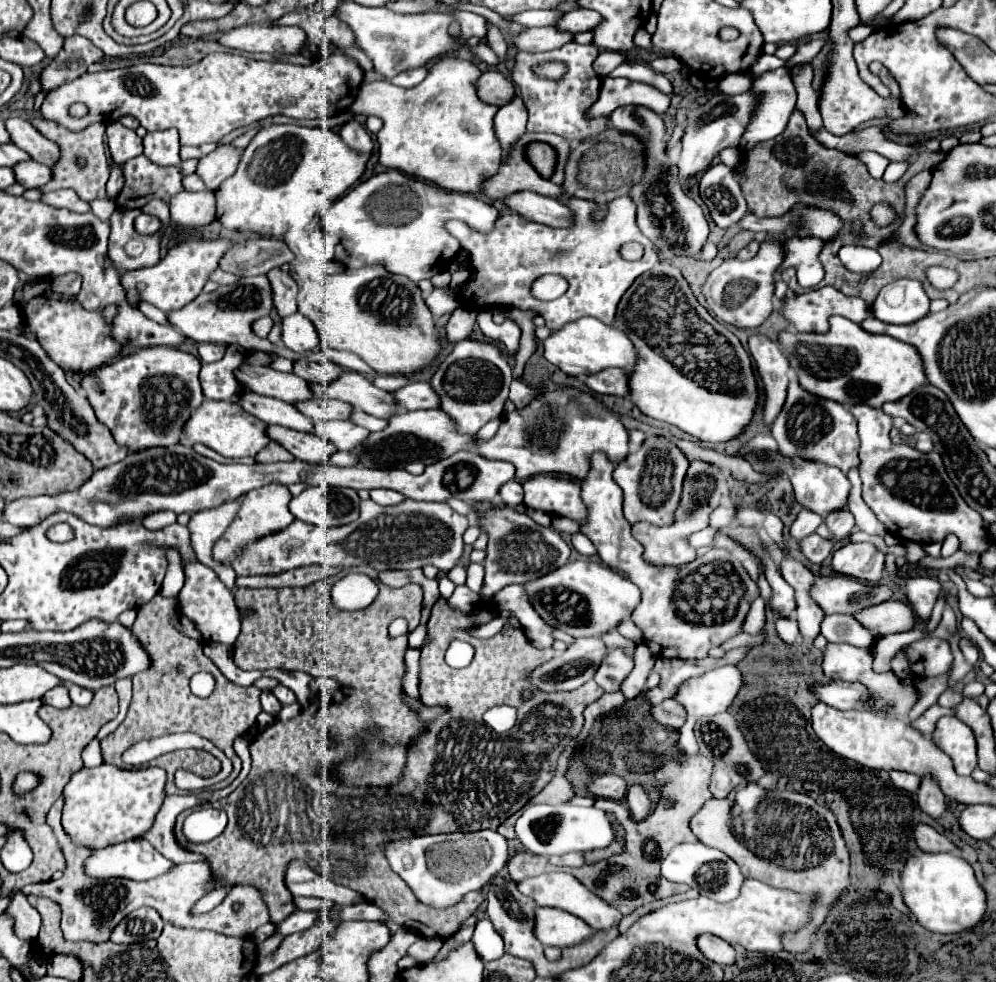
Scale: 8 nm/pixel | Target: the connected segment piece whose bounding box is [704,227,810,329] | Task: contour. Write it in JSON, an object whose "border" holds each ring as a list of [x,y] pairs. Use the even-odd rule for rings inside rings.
{"border":[[[794,227],[784,233],[768,233],[768,237],[760,243],[760,249],[754,259],[728,259],[718,269],[714,269],[704,283],[704,297],[708,309],[716,315],[716,319],[742,329],[756,329],[758,325],[762,325],[774,309],[774,273],[784,261],[784,241],[792,237],[802,239],[808,235],[810,233],[806,227]]]}

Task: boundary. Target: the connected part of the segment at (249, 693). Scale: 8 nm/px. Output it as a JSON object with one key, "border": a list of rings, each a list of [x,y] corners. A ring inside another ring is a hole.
{"border":[[[160,593],[152,601],[138,607],[138,617],[132,625],[132,631],[150,653],[152,667],[150,671],[132,677],[134,695],[128,707],[128,715],[120,723],[120,727],[104,739],[102,757],[110,765],[124,767],[120,757],[126,751],[126,747],[130,747],[132,743],[140,739],[154,739],[176,731],[198,733],[208,741],[212,741],[226,755],[232,755],[234,739],[244,735],[256,723],[256,715],[262,711],[258,699],[260,697],[258,687],[240,687],[228,681],[220,673],[220,669],[202,653],[202,645],[198,641],[182,635],[172,627],[170,611],[174,609],[176,609],[176,599],[166,599]],[[198,671],[208,671],[216,679],[216,689],[206,699],[192,695],[188,687],[190,677]]]}

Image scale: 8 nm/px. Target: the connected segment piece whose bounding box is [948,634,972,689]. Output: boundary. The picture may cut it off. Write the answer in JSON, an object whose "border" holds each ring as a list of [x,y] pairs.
{"border":[[[959,634],[950,635],[948,642],[950,643],[952,655],[954,657],[952,671],[950,671],[950,677],[948,677],[948,687],[952,689],[958,681],[962,681],[970,671],[972,671],[972,665],[964,659],[959,648],[959,640],[961,639]]]}

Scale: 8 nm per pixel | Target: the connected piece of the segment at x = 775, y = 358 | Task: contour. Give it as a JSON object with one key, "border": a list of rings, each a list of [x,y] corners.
{"border":[[[750,333],[748,335],[748,347],[756,361],[756,369],[764,383],[766,393],[766,405],[764,405],[764,421],[766,425],[776,419],[778,411],[782,409],[782,403],[786,399],[786,387],[788,387],[788,369],[790,363],[782,355],[780,345],[766,337],[764,333]]]}

